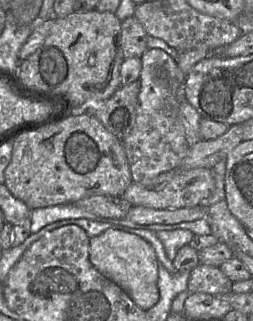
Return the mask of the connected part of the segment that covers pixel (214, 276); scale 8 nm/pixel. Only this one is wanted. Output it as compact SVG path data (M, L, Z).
M200 263L190 273L188 292L223 294L231 291L233 282L219 267Z

